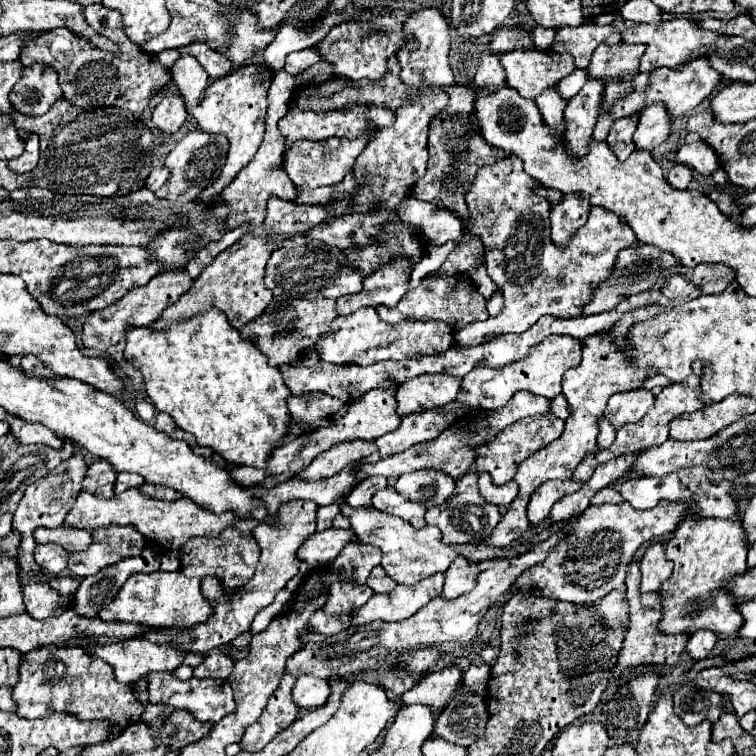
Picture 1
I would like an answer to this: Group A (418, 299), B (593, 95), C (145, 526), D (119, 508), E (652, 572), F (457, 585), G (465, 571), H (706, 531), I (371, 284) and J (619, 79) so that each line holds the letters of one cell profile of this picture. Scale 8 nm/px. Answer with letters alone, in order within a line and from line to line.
A
B
C D
E
F G
H
I
J

